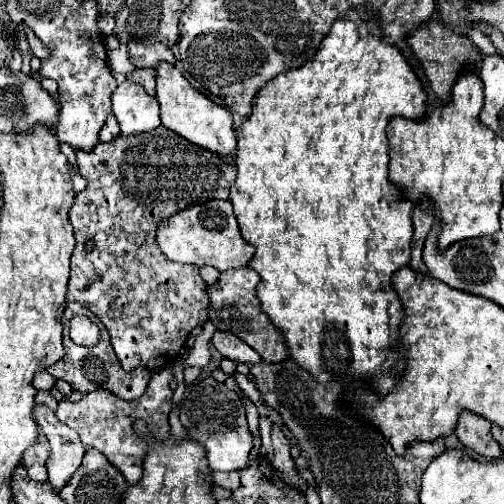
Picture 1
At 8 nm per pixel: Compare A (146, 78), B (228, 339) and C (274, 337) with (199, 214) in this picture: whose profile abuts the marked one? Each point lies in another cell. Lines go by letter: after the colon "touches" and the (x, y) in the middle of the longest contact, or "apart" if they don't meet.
A: apart
B: apart
C: touches (235, 268)

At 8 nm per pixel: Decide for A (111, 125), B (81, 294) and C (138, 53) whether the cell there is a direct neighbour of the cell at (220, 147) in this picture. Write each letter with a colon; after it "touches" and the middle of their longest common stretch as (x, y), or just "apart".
A: apart
B: touches (194, 144)
C: touches (165, 62)

